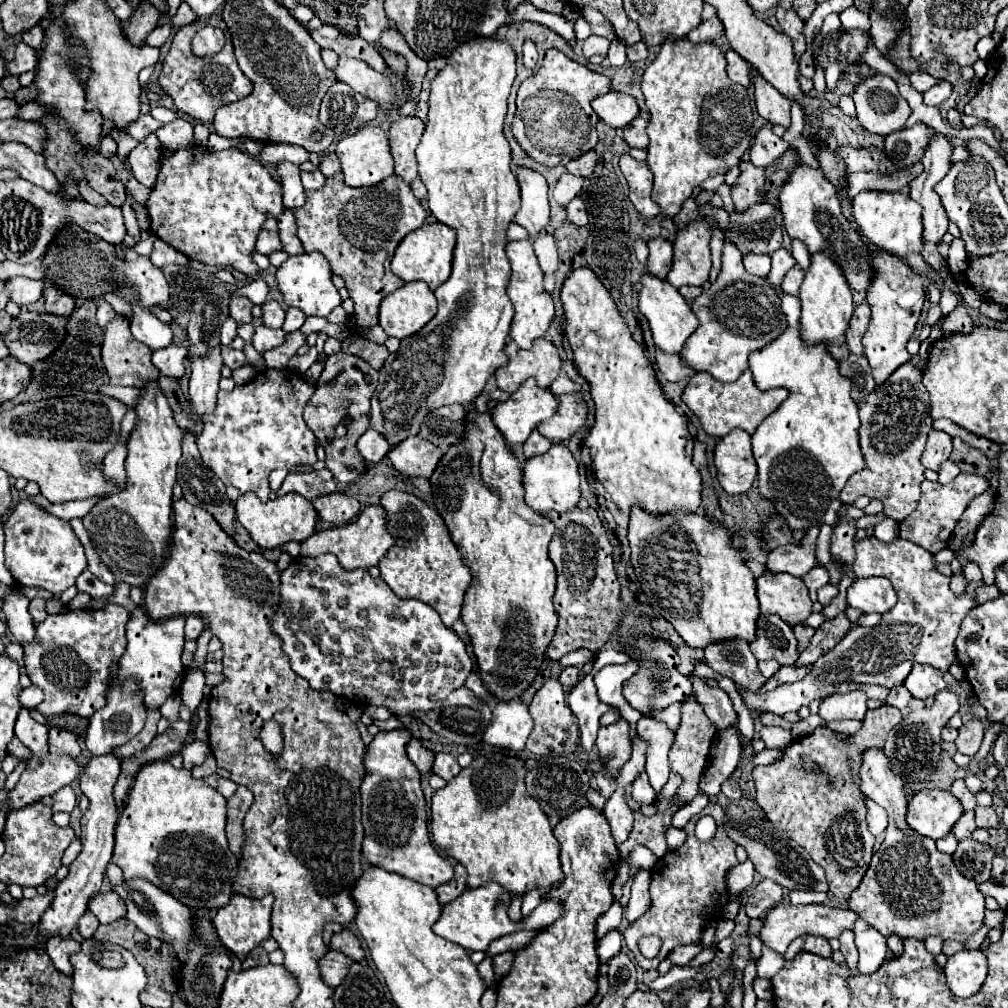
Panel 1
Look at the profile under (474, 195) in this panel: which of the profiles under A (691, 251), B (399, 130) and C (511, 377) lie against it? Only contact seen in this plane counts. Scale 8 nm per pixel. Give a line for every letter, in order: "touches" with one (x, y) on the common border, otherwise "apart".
A: apart
B: touches (417, 148)
C: touches (506, 358)

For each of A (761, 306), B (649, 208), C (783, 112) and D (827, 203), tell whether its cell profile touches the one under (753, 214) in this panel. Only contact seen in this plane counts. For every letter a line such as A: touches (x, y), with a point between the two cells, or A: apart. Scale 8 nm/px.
A: touches (735, 243)
B: apart
C: apart
D: touches (782, 215)

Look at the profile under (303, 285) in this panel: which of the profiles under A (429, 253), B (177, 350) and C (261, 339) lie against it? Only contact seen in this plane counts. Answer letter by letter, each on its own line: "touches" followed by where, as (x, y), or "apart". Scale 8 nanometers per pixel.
A: apart
B: apart
C: apart

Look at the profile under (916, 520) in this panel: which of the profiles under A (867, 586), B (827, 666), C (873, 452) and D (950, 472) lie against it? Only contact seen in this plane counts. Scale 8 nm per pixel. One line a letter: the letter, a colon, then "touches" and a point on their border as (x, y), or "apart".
A: apart
B: touches (918, 544)
C: touches (917, 502)
D: touches (949, 482)

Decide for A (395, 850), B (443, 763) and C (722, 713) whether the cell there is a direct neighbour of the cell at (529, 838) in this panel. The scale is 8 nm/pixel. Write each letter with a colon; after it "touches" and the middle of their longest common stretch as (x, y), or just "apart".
A: touches (438, 848)
B: touches (455, 775)
C: apart

